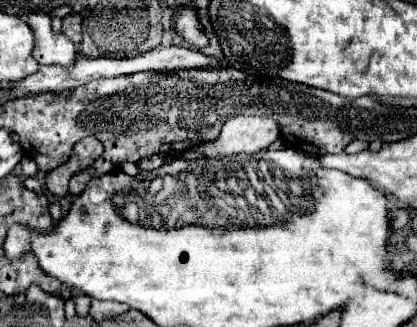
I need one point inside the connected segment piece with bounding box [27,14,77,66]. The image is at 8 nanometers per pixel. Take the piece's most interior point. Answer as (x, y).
(50, 48)

